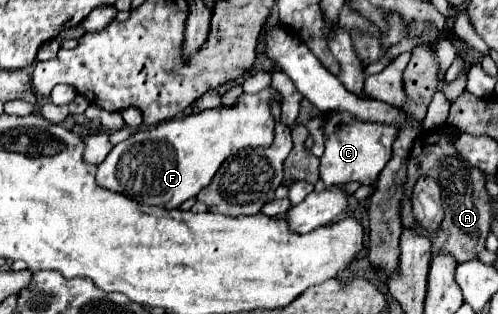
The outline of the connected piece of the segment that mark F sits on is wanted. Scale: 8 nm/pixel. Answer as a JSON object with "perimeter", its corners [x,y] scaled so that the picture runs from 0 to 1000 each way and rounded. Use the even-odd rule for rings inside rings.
{"perimeter":[[[546,280],[526,287],[518,299],[486,299],[486,312],[478,318],[478,331],[470,344],[450,344],[450,338],[418,344],[418,350],[402,350],[398,363],[369,369],[361,382],[345,376],[345,382],[325,389],[309,408],[277,414],[257,446],[241,452],[225,471],[225,484],[213,497],[213,516],[205,516],[197,529],[193,580],[205,599],[249,618],[253,631],[265,631],[265,637],[281,637],[289,650],[329,656],[329,662],[361,662],[365,643],[373,643],[378,631],[390,631],[410,592],[418,592],[418,580],[426,573],[426,561],[434,554],[442,522],[458,503],[458,490],[470,490],[474,478],[490,471],[490,465],[546,459],[550,376],[542,363],[542,325],[550,312],[562,325],[562,306]]]}

